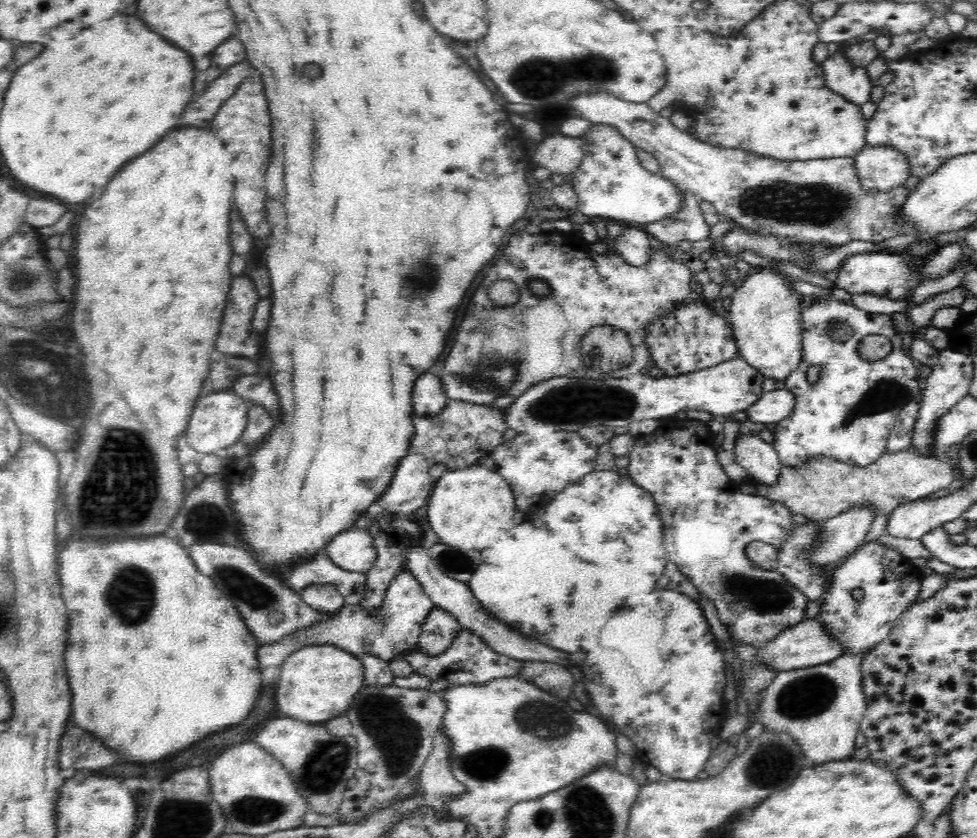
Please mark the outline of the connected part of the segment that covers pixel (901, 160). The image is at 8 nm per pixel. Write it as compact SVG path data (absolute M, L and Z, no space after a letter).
M866 145L853 159L860 186L868 192L886 192L910 176L907 158L892 147Z

